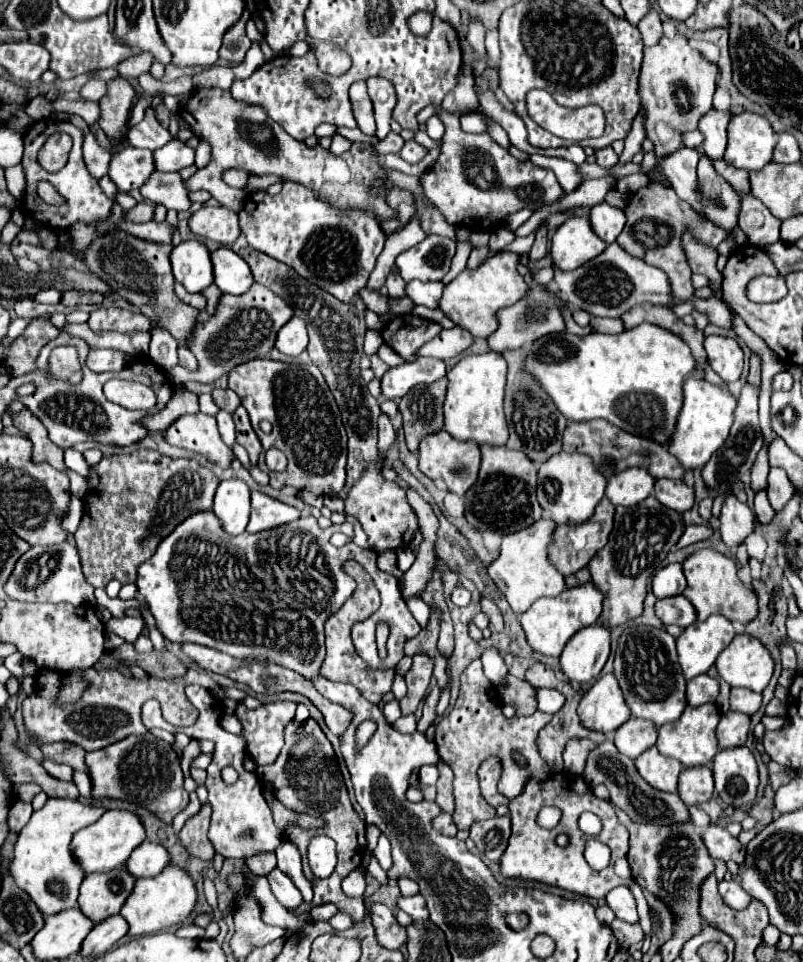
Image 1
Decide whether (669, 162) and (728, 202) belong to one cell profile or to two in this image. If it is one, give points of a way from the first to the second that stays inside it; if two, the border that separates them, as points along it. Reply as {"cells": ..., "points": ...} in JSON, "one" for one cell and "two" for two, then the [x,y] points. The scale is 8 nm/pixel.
{"cells":"two","points":[[701,152],[696,172],[698,175],[698,184],[700,185],[700,194],[704,205],[703,211],[705,212],[705,215],[708,217],[709,221]]}

